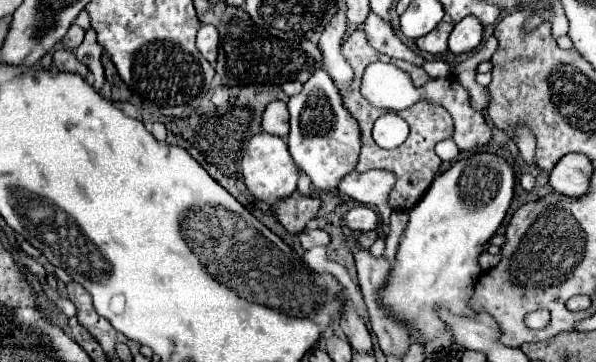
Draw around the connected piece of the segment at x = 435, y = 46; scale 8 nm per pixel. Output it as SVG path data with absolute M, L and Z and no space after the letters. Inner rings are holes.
M441 21L431 33L415 39L415 45L421 49L421 51L427 51L427 53L433 53L433 55L439 55L439 53L447 53L447 37L453 29L453 23L451 21Z

